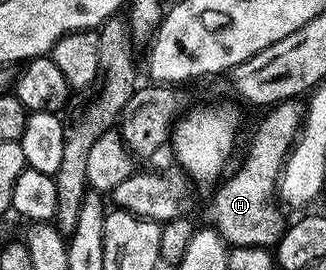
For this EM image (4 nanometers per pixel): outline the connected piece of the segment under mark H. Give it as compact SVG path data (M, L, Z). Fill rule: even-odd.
M296 101L277 103L271 108L265 114L268 116L257 127L252 137L252 144L248 147L248 156L245 157L240 168L219 184L221 187L217 189L216 196L208 207L208 219L212 222L209 224L211 230L218 232L224 242L232 247L272 249L282 237L286 219L280 216L281 208L278 206L280 169L288 160L292 144L300 134L304 112L305 108Z

